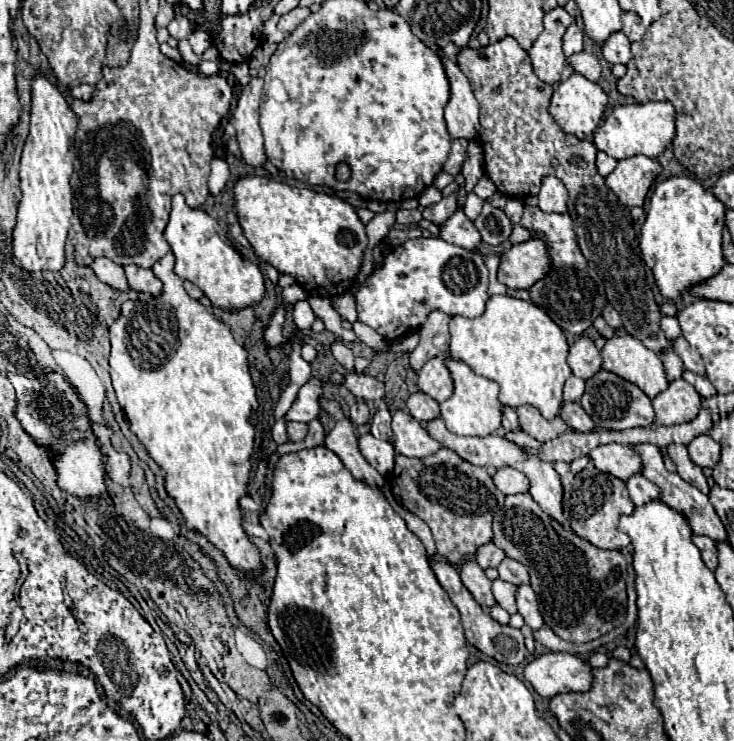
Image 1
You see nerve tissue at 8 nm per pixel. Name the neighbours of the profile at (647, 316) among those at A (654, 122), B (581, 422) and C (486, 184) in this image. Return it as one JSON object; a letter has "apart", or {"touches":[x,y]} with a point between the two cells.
{"A":{"touches":[594,144]},"B":"apart","C":{"touches":[492,181]}}

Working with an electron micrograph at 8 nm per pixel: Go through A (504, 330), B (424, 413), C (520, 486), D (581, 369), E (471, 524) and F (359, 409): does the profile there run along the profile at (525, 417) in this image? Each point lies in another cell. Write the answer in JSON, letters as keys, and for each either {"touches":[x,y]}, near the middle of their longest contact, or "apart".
{"A":{"touches":[539,411]},"B":"apart","C":"apart","D":"apart","E":"apart","F":"apart"}

